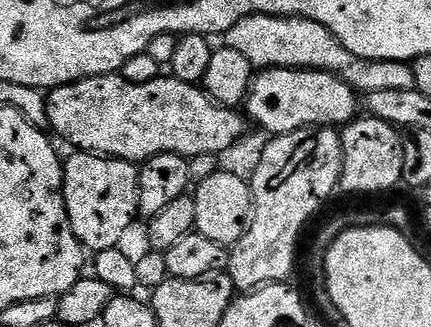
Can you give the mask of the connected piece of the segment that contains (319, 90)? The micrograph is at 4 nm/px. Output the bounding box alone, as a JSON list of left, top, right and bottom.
[246,69,358,135]

